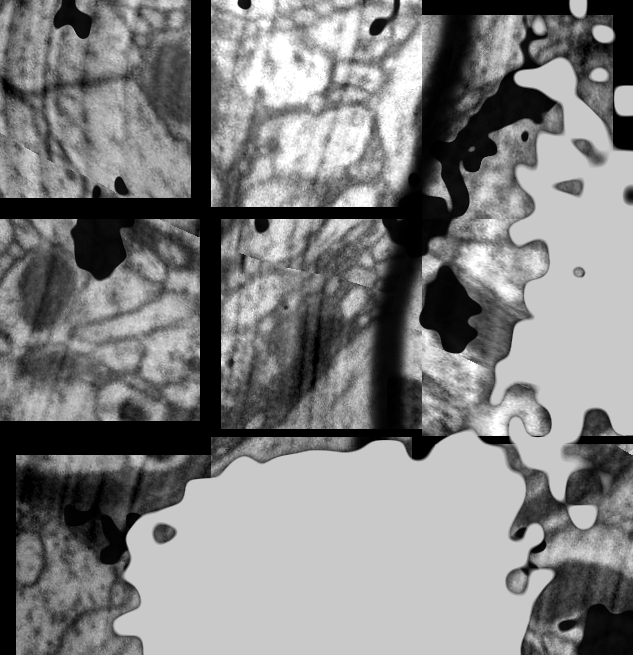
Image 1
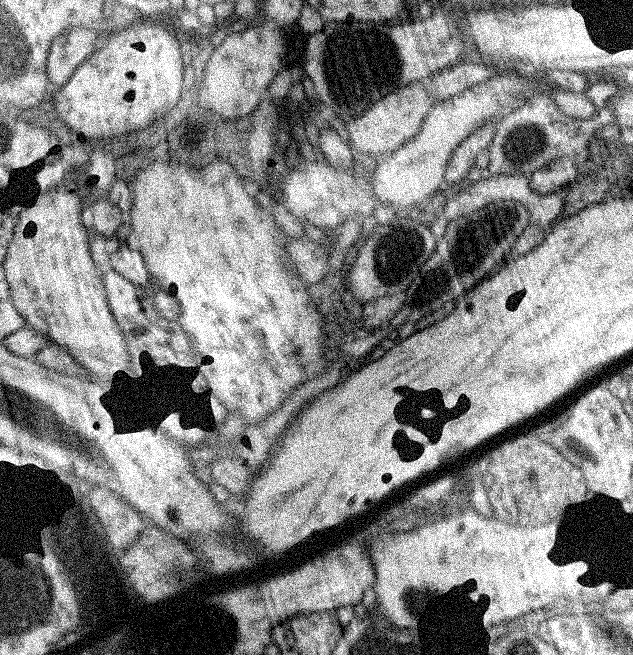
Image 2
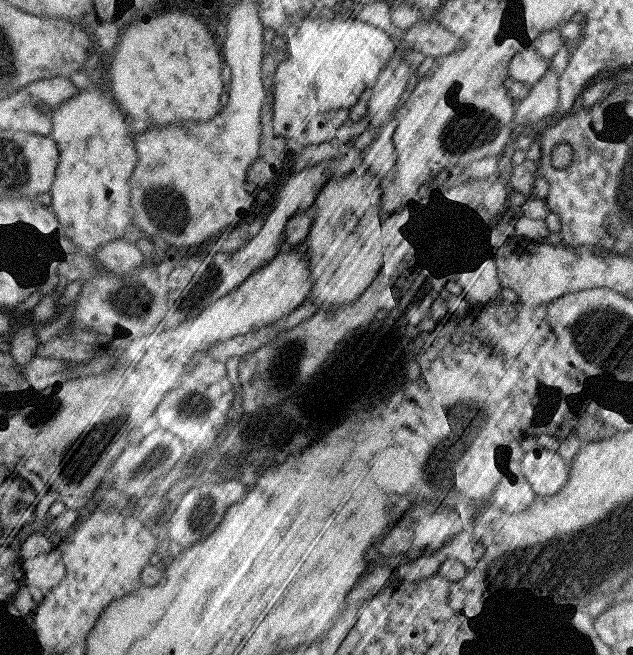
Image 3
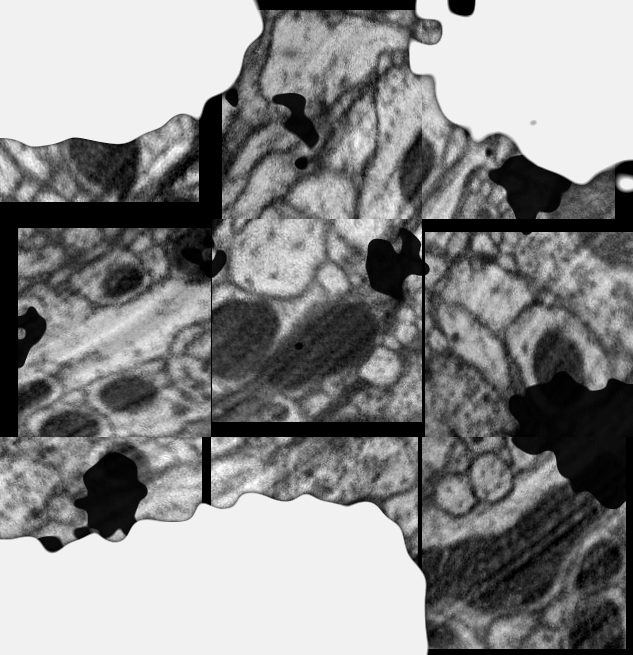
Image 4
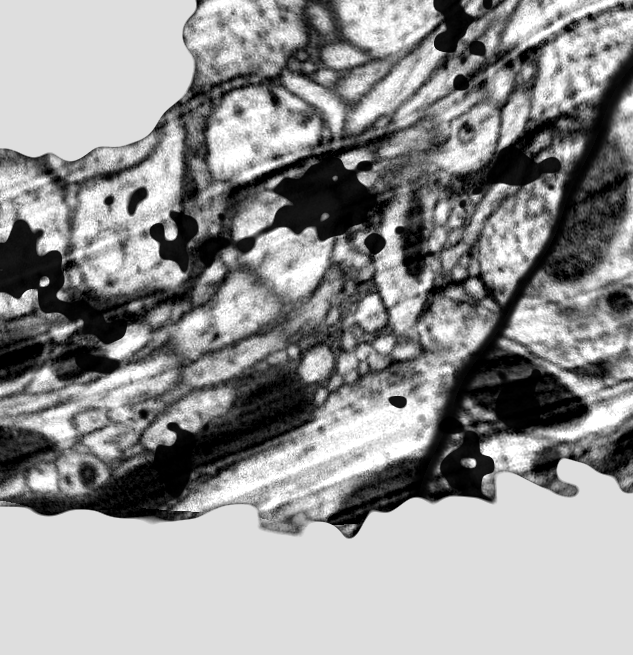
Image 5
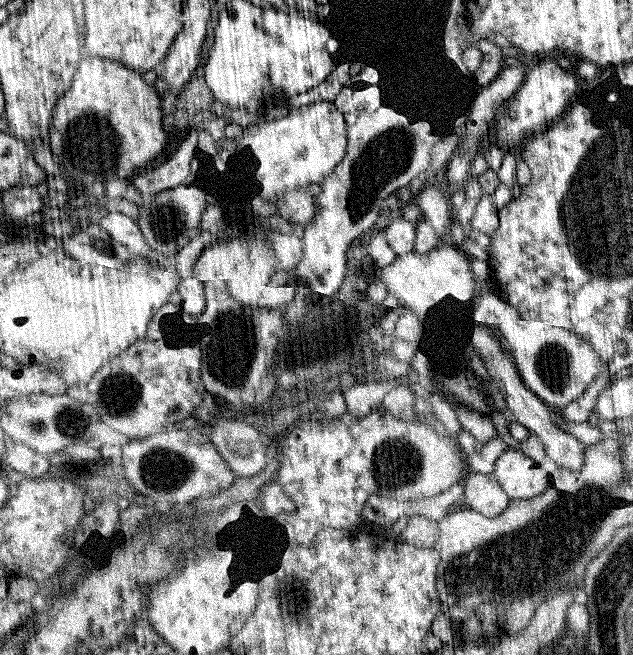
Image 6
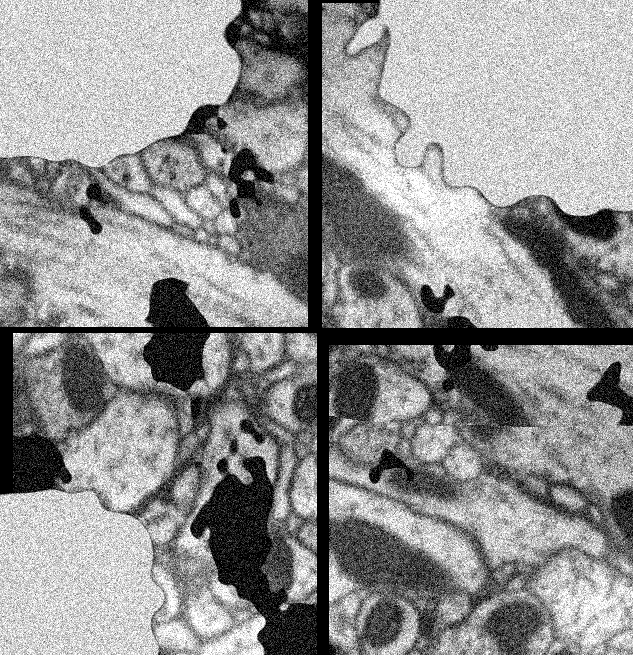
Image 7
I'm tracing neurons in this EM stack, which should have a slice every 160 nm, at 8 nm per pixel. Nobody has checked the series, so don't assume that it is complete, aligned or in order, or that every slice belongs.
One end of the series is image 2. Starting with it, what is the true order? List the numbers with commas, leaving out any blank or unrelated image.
2, 7, 1, 5, 3, 4, 6

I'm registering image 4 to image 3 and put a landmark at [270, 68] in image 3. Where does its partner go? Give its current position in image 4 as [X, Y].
[276, 29]

